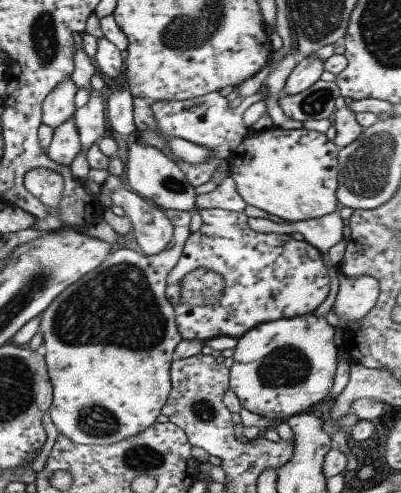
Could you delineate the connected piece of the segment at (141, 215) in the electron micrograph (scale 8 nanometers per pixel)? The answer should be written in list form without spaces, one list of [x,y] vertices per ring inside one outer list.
[[[120,187],[111,193],[114,205],[123,208],[134,223],[136,243],[143,253],[152,256],[165,251],[173,241],[173,235],[177,235],[167,213],[137,192]]]

